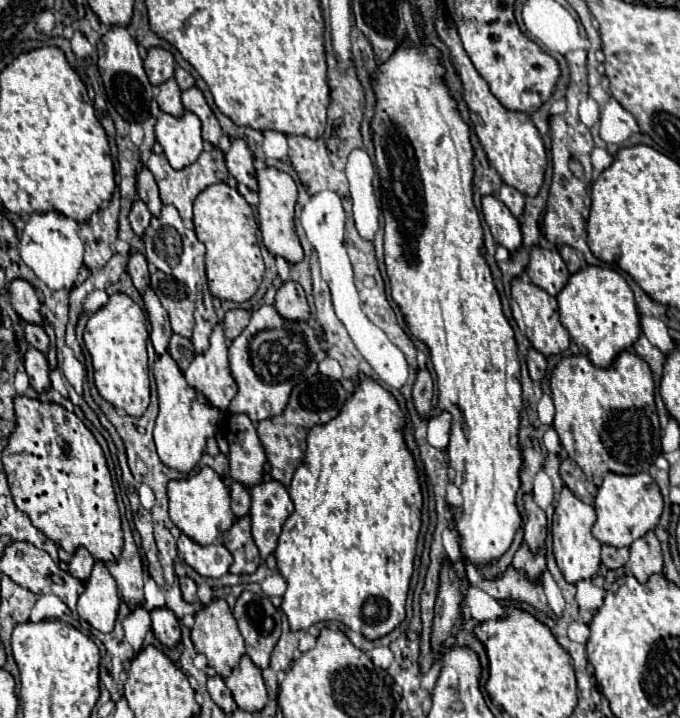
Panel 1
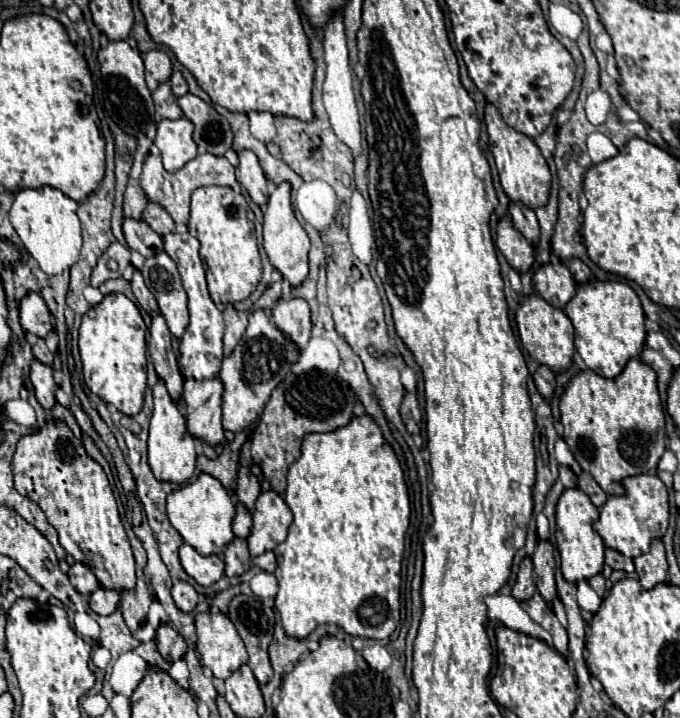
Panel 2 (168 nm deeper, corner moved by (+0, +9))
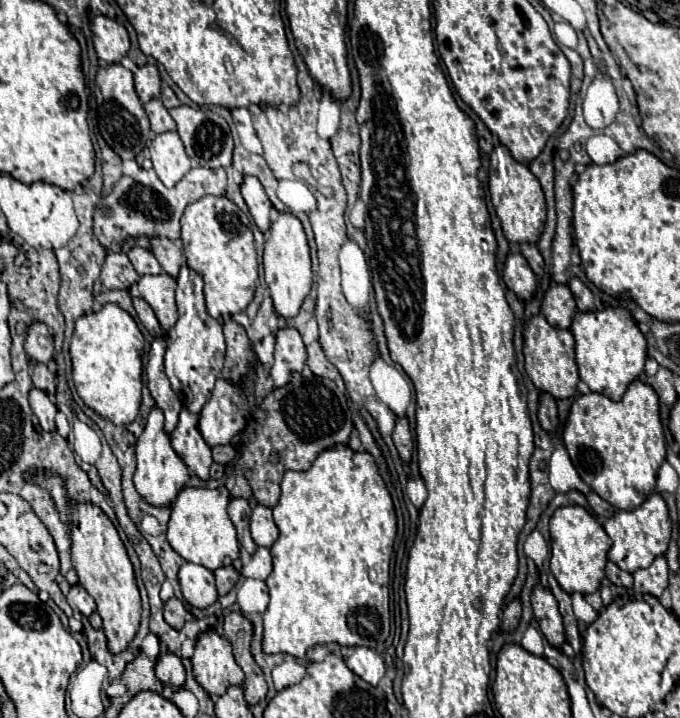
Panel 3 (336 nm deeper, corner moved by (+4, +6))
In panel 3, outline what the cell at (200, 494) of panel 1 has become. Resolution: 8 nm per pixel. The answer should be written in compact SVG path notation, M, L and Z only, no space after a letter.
M226 486L220 488L184 488L172 504L172 514L168 522L166 538L170 546L188 562L202 564L210 570L220 568L222 564L232 564L240 556L240 544L234 532L234 524L230 524L228 516L230 492Z

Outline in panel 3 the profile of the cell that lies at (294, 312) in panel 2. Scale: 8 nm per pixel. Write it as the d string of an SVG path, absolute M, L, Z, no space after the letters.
M292 326L280 328L276 334L274 364L270 370L274 384L276 386L288 384L292 378L292 372L300 372L304 362L306 362L306 348L300 332Z

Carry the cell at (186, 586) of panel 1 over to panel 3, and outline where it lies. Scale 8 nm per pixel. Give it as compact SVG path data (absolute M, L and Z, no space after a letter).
M172 596L172 598L166 602L166 606L164 606L164 620L166 620L172 628L180 630L180 628L184 626L184 622L186 622L186 606L184 606L184 602L178 600L176 596Z

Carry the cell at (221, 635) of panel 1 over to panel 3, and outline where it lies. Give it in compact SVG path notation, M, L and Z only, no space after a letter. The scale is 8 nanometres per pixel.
M208 630L198 636L192 666L196 682L208 694L222 696L228 686L242 684L244 672L234 660L230 642L216 630Z

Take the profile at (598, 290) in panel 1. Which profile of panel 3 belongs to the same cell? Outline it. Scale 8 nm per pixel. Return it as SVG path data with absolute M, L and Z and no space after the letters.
M602 308L576 312L572 318L570 332L576 340L576 364L580 378L590 386L592 392L620 400L628 384L644 372L646 362L646 338L638 330L632 314L626 308Z

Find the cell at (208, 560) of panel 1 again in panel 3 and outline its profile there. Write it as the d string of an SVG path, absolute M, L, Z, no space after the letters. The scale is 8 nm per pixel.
M184 560L180 566L180 572L178 572L178 580L180 580L184 598L192 606L206 608L216 602L218 590L216 590L216 580L214 580L212 570Z

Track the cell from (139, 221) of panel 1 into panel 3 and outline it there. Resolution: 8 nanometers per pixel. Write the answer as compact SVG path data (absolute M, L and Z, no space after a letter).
M140 246L130 248L128 250L128 258L134 264L138 274L160 274L162 272L162 266L158 264L156 256L146 248L140 248Z

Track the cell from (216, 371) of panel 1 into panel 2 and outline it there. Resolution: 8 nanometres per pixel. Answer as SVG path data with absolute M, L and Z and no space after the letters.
M186 379L184 383L184 401L186 401L186 431L190 437L214 447L224 439L222 429L222 383L220 379L194 381Z

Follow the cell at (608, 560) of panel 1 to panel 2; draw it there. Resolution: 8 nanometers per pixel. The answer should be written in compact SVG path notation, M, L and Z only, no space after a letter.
M606 549L606 565L610 565L612 569L620 569L620 571L626 571L626 573L634 573L634 567L632 567L632 561L622 557L622 553L614 551L614 549Z

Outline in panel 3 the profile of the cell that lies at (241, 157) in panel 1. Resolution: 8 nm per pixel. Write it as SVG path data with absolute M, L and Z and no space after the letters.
M244 176L244 182L242 182L242 196L248 204L248 210L256 222L256 226L266 232L270 228L270 200L260 184L260 180L256 176Z

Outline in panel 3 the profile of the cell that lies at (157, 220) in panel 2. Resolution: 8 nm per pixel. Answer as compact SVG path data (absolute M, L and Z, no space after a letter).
M152 236L150 244L152 244L152 252L158 258L162 270L176 278L178 268L180 268L182 260L184 260L182 250L170 238L160 238L160 236Z

